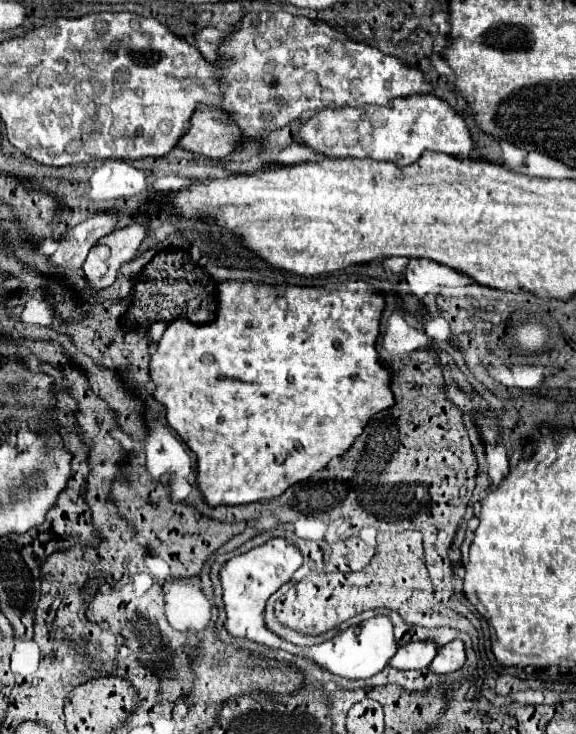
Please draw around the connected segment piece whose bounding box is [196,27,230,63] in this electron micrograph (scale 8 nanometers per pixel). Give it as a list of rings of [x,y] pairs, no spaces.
[[[206,27],[200,29],[196,35],[196,47],[200,47],[200,51],[206,55],[206,59],[210,63],[216,63],[216,53],[218,47],[224,43],[224,37],[228,37],[228,31],[218,31],[216,27]]]

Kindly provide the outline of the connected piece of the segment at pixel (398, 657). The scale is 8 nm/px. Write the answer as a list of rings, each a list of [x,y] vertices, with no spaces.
[[[424,639],[424,641],[412,641],[402,645],[396,655],[392,657],[392,663],[396,669],[420,669],[420,667],[428,667],[432,663],[432,659],[438,653],[438,645],[432,639]]]

